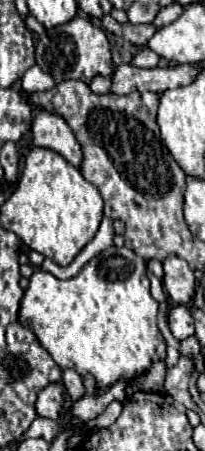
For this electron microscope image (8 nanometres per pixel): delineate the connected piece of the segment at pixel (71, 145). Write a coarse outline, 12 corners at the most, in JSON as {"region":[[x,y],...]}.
{"region":[[39,110],[33,144],[55,150],[75,168],[81,146],[61,116]]}

